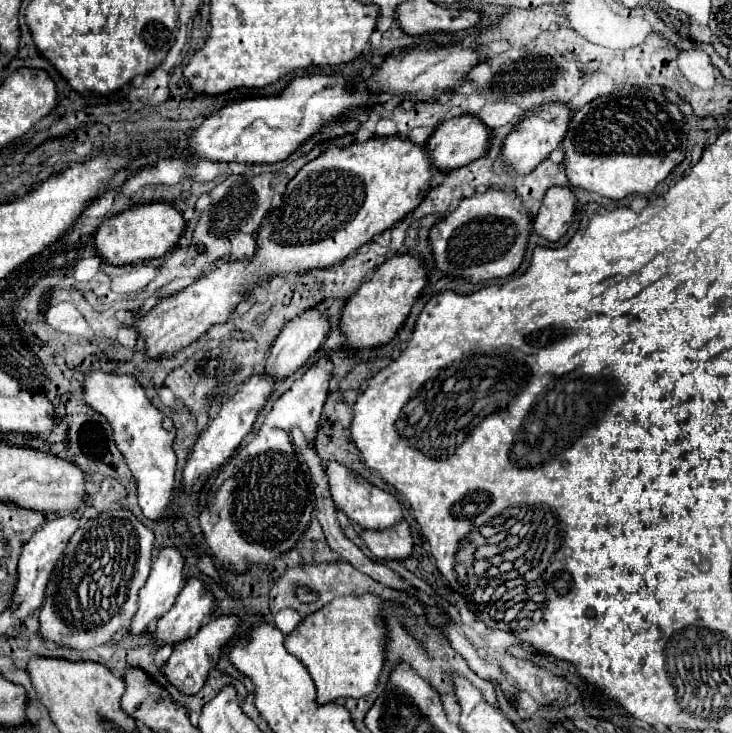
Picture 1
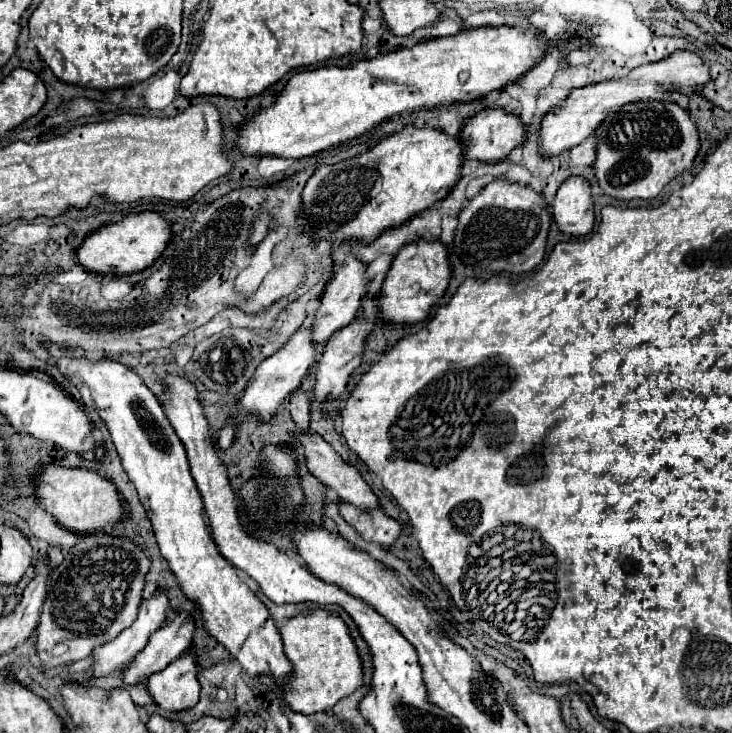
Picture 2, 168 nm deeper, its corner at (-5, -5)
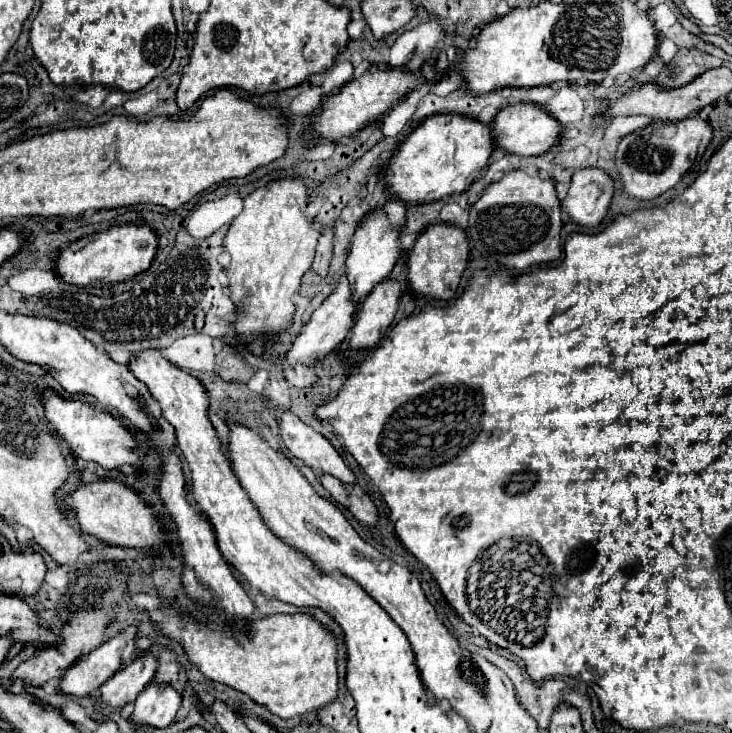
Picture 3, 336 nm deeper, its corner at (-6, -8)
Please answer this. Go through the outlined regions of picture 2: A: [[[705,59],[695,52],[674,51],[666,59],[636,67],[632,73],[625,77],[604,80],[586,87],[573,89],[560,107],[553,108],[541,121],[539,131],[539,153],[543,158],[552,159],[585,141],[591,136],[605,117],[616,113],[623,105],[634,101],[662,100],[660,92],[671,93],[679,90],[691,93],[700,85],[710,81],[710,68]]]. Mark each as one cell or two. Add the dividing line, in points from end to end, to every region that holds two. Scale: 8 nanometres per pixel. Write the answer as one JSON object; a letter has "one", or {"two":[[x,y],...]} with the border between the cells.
{"A":"one"}

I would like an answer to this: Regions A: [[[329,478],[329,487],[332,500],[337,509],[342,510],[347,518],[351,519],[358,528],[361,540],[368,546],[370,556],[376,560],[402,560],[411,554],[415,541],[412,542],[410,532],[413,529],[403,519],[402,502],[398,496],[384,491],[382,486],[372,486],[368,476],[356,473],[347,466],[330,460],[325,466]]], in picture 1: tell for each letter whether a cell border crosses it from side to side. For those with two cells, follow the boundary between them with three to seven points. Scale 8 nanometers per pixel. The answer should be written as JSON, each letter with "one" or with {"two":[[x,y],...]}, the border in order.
{"A":{"two":[[402,519],[383,529],[358,529]]}}

